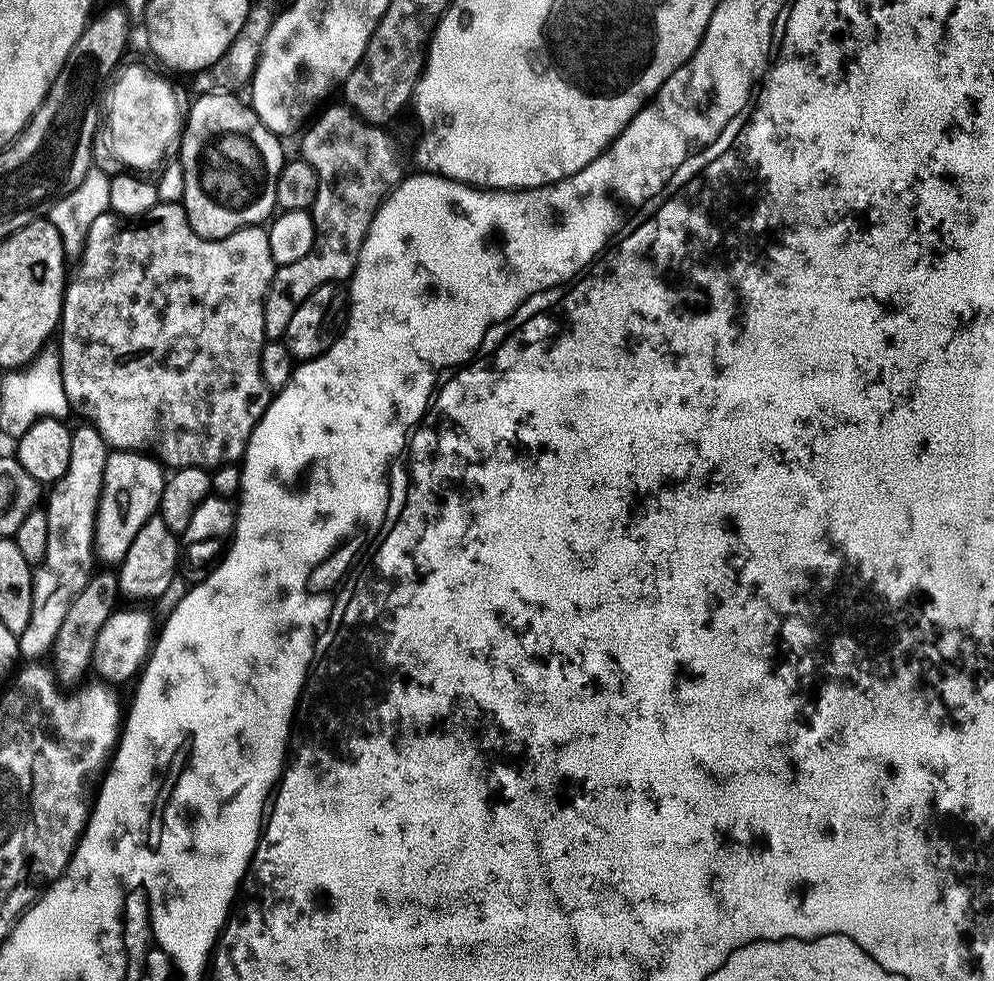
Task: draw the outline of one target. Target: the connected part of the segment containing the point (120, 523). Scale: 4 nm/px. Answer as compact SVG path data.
M140 450L109 451L96 507L94 556L97 561L105 560L108 563L105 565L116 566L126 558L126 550L130 550L130 542L134 542L138 530L146 526L151 516L157 515L165 479L165 469L151 455Z

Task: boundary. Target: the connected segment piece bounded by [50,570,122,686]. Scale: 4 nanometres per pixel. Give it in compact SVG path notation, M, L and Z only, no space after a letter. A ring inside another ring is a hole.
M97 571L86 582L86 586L82 586L78 598L74 598L70 610L66 610L66 618L58 630L58 638L54 638L52 643L50 664L61 685L76 686L85 679L85 677L83 678L84 671L89 671L98 630L102 630L102 626L106 626L106 618L110 618L113 612L117 611L116 599L121 599L122 596L120 581L115 571L104 571L108 572Z

